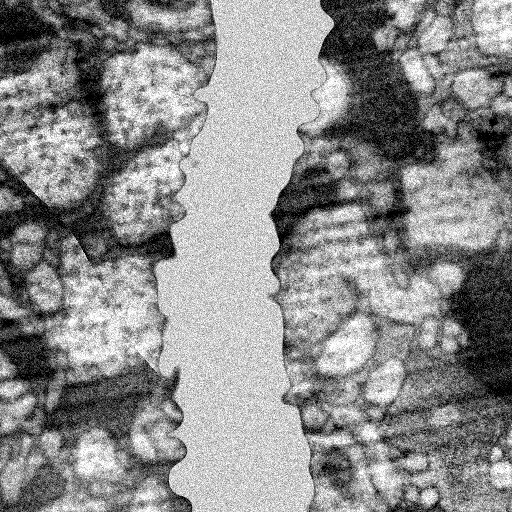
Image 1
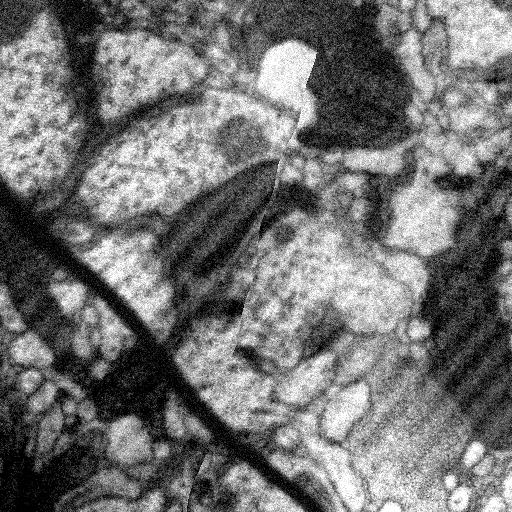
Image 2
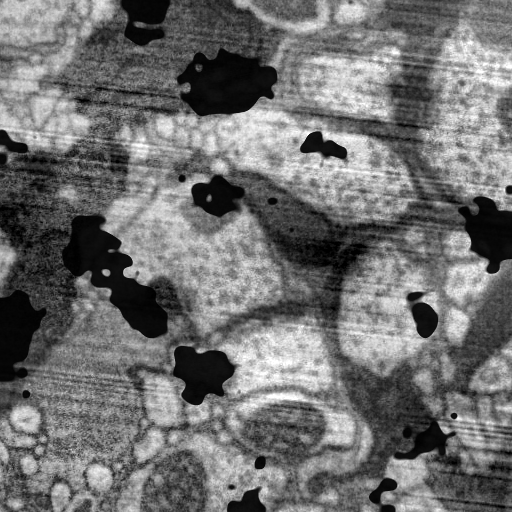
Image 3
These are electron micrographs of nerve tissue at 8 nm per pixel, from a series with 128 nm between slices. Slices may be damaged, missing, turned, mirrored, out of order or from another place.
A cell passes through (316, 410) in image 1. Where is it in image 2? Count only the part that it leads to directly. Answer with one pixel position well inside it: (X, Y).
(286, 437)

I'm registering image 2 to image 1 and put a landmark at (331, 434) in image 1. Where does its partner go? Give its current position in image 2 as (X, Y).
(300, 449)

